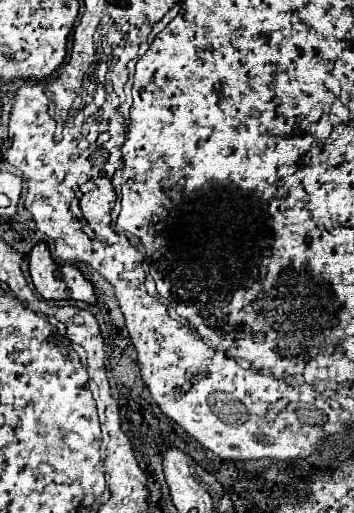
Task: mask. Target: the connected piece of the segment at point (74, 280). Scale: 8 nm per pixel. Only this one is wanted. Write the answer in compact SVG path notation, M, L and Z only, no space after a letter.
M37 243L29 255L29 273L37 293L43 299L71 299L85 301L89 305L97 303L93 285L83 277L83 273L73 265L57 265L51 259L47 243Z

